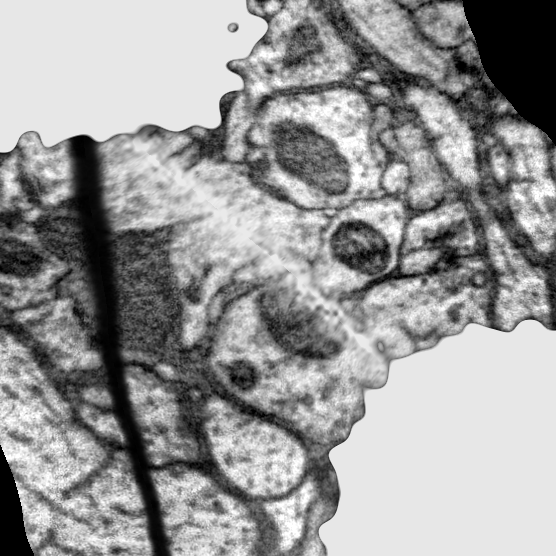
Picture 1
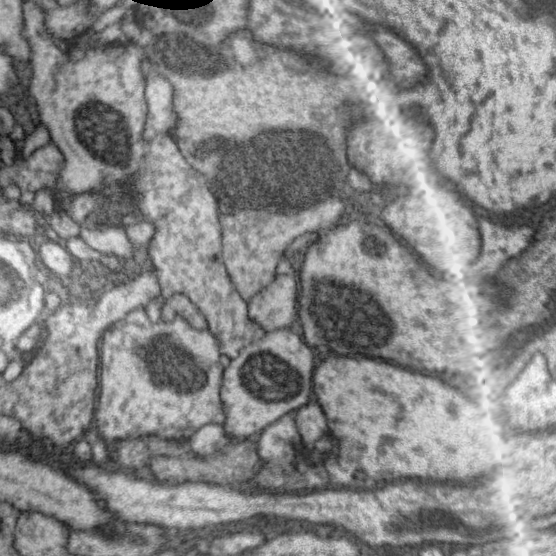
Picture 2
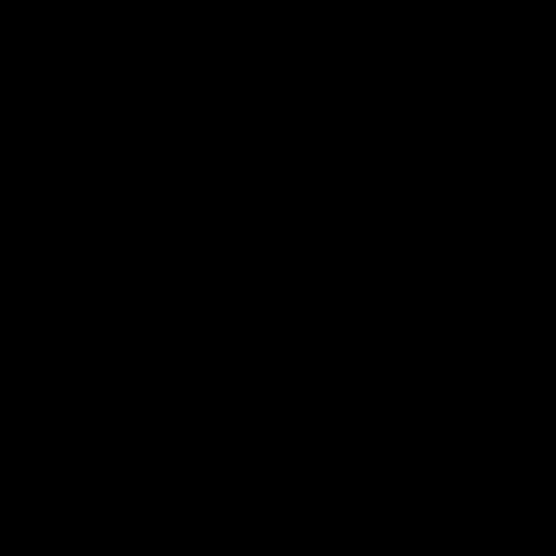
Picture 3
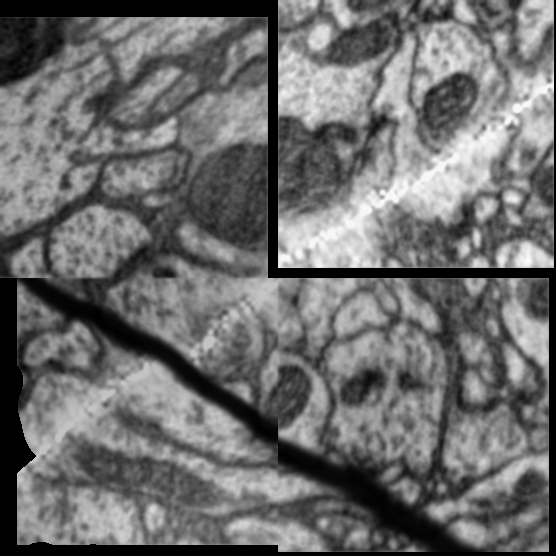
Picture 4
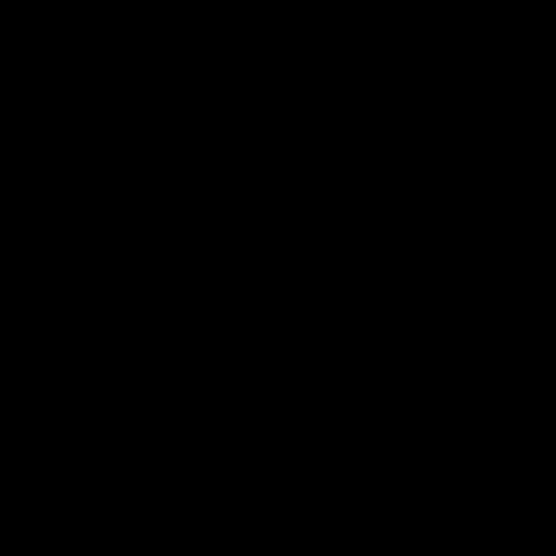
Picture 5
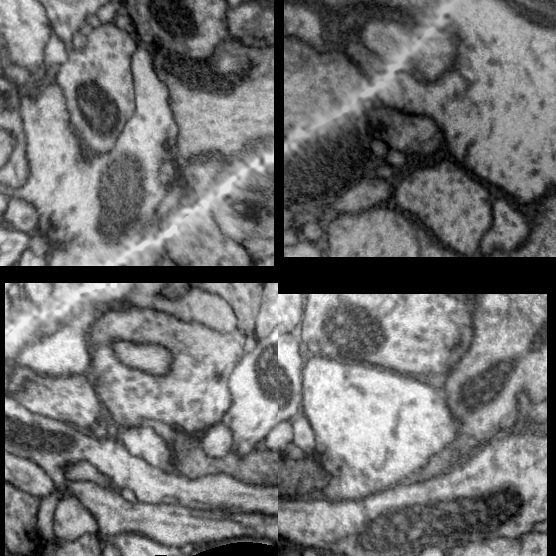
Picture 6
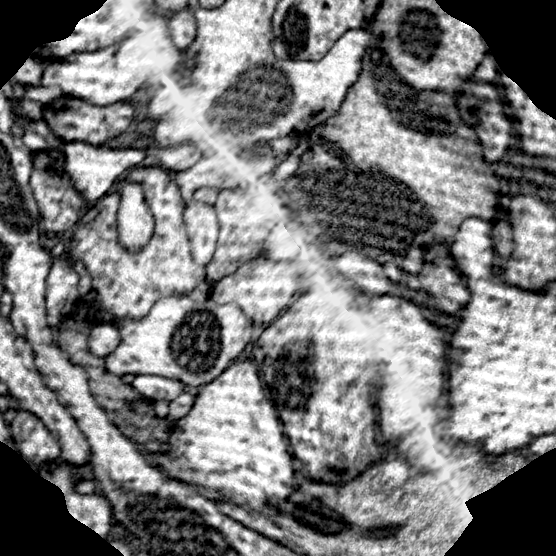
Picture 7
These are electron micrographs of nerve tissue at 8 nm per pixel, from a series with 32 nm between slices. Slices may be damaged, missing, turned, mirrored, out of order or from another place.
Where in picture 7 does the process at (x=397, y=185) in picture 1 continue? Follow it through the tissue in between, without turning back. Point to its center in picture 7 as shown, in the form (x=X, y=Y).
(x=103, y=341)

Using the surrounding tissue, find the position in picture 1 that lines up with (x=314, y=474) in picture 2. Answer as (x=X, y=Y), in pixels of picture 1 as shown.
(x=465, y=245)

